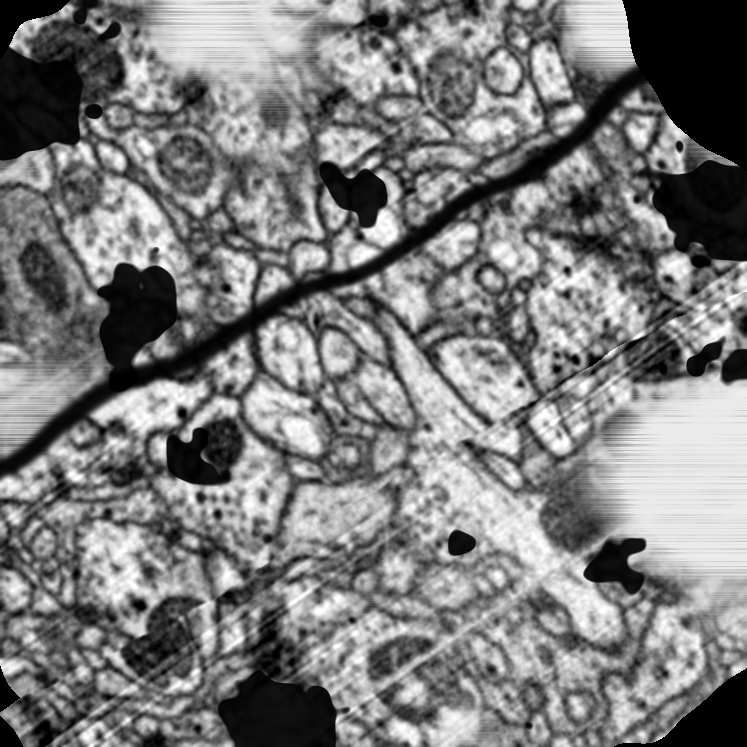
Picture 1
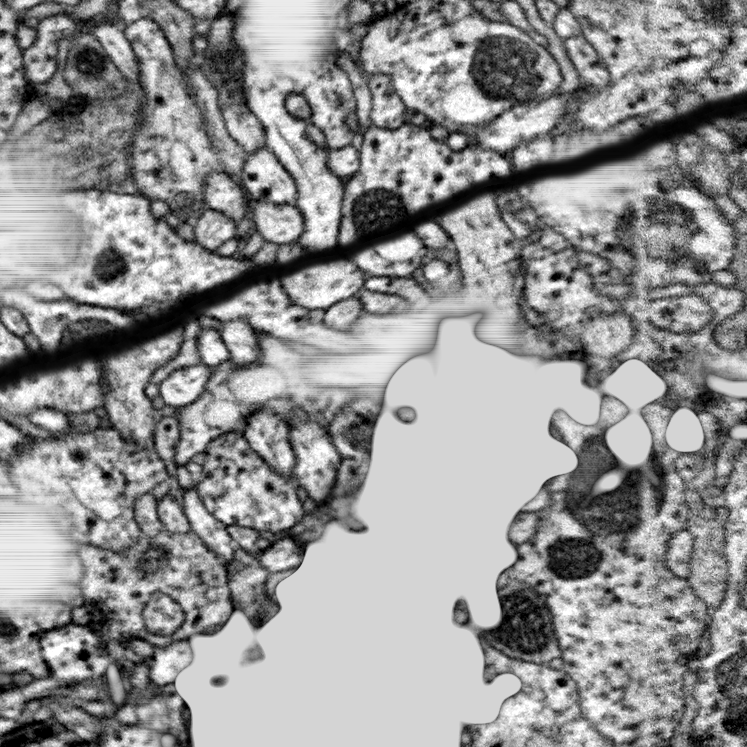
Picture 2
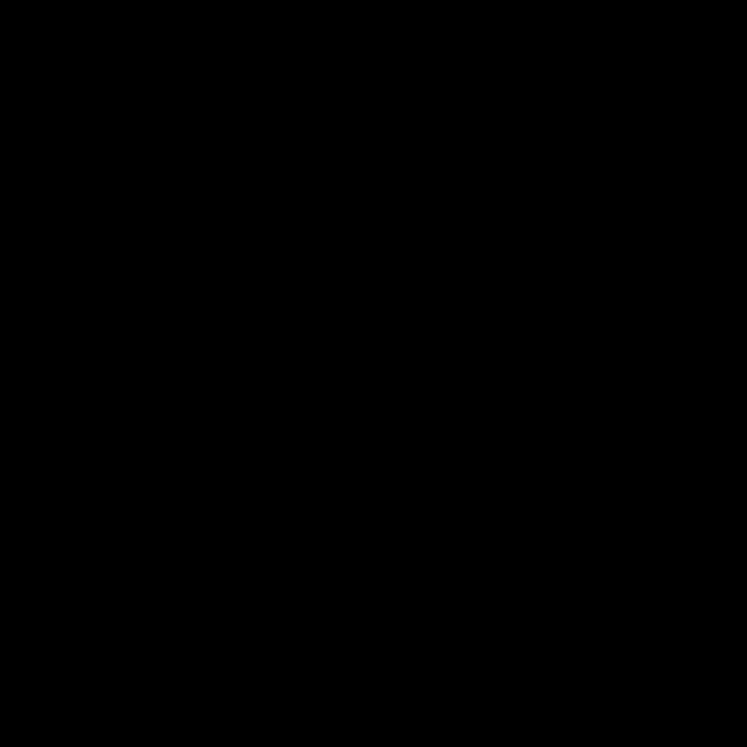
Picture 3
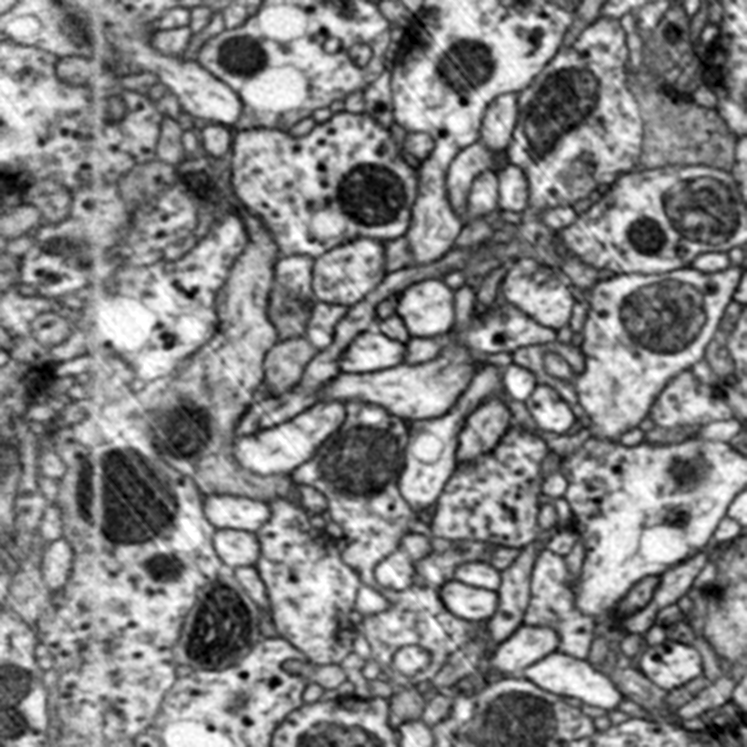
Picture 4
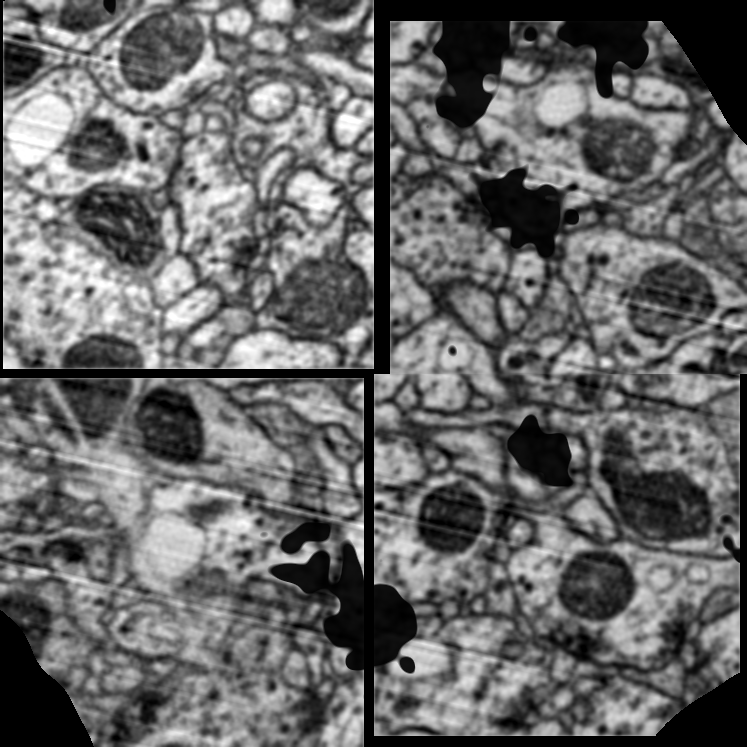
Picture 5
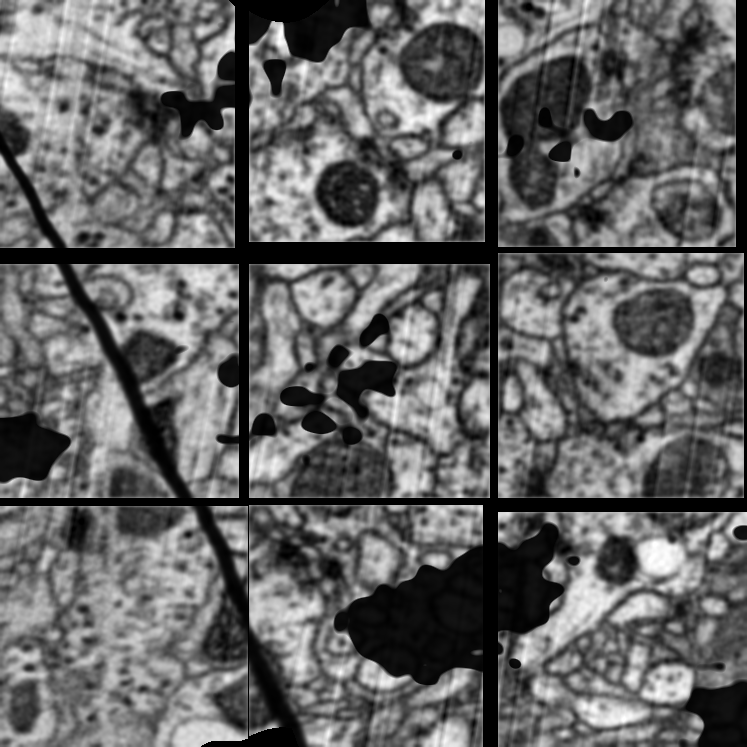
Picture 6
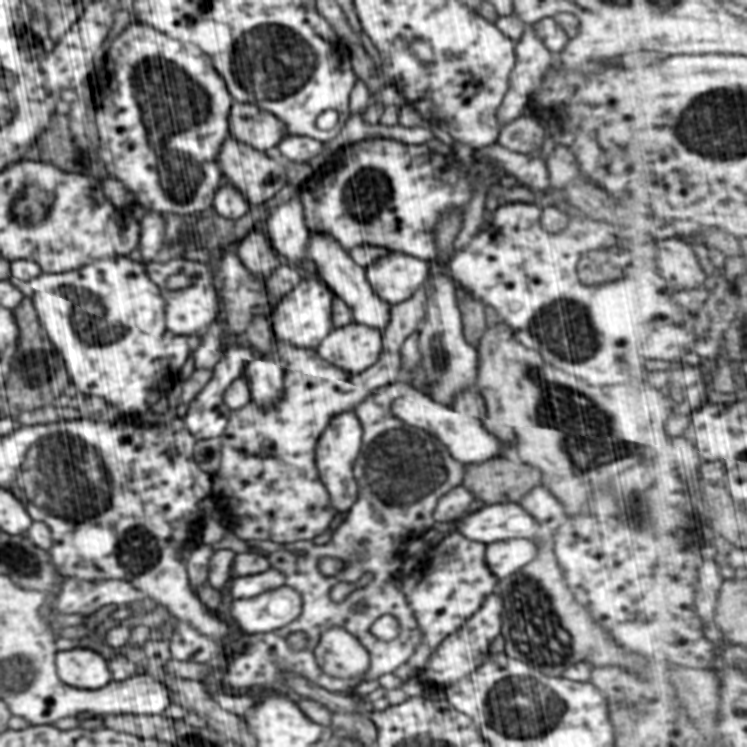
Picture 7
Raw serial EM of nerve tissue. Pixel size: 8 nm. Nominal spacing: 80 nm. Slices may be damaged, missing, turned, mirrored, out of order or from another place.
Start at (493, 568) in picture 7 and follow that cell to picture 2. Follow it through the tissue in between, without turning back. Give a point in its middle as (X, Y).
(517, 529)

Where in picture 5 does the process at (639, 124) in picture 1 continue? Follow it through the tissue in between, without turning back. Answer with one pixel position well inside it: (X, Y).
(235, 21)

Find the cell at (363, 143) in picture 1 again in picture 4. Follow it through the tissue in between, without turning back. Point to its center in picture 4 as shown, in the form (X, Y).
(642, 330)

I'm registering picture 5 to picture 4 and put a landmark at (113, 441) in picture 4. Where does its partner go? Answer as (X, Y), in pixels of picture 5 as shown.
(104, 446)

